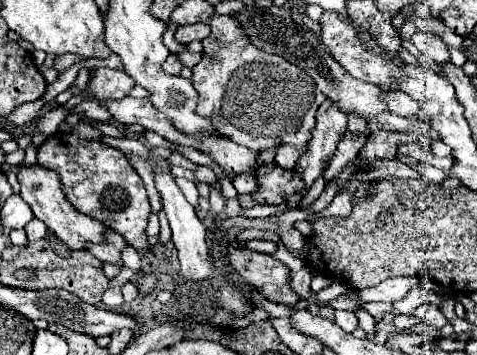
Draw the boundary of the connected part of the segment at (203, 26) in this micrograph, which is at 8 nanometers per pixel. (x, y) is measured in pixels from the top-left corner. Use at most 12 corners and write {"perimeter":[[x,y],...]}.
{"perimeter":[[207,23],[177,27],[175,39],[179,43],[203,41],[209,37]]}

